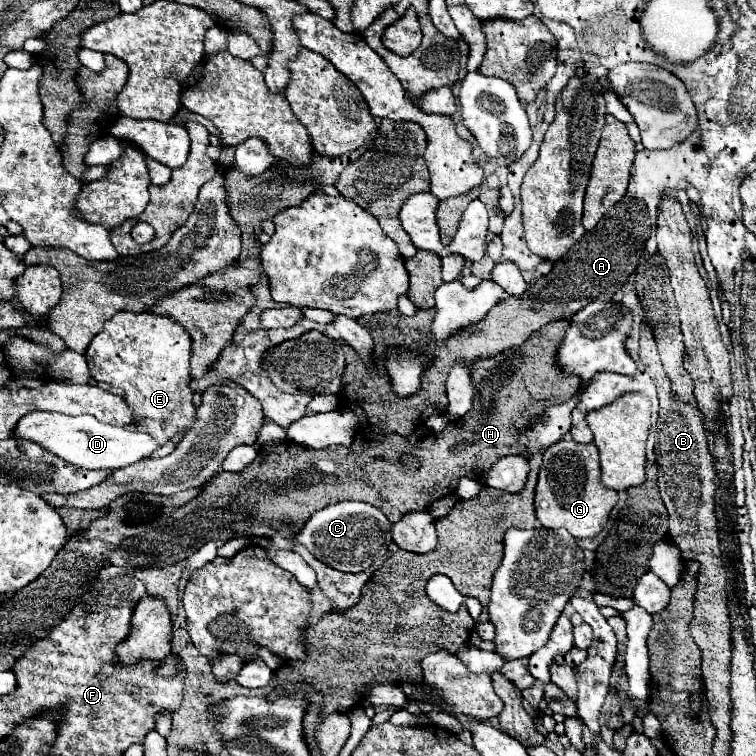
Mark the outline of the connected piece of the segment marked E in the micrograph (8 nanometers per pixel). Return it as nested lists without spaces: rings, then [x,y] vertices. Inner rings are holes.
[[[120,312],[112,316],[112,320],[104,322],[104,328],[94,340],[90,342],[86,350],[88,368],[94,380],[104,382],[106,386],[120,390],[128,404],[136,408],[136,416],[140,416],[140,424],[130,424],[130,428],[148,432],[154,436],[154,440],[162,446],[166,444],[176,432],[188,430],[192,426],[192,420],[196,420],[196,406],[192,404],[192,390],[190,390],[190,346],[192,340],[180,324],[174,320],[166,320],[164,316],[154,316],[150,312]]]

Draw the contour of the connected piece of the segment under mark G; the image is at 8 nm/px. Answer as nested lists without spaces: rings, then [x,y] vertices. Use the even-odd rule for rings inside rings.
[[[570,436],[544,450],[544,462],[536,484],[536,516],[546,528],[566,528],[574,538],[592,538],[608,522],[618,494],[600,480],[598,448],[578,444]]]

